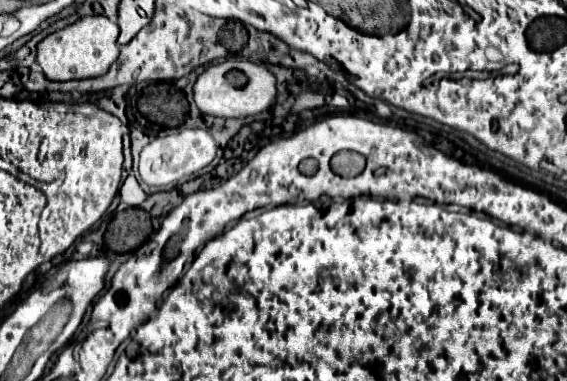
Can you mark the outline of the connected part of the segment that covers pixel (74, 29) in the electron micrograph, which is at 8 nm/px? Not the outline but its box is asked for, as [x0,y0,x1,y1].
[38,17,118,81]

